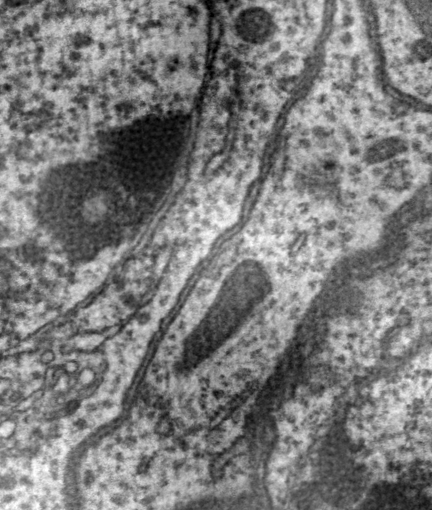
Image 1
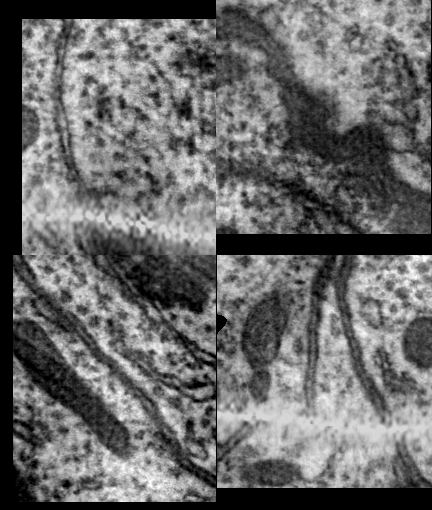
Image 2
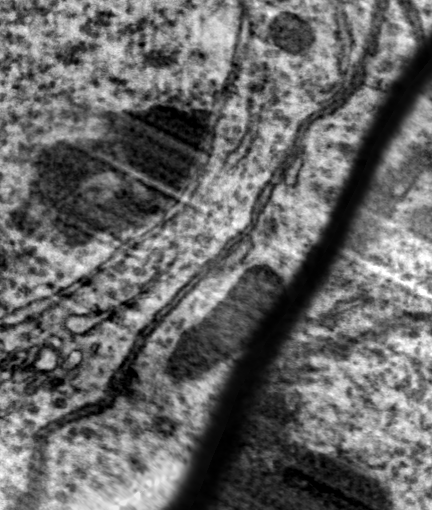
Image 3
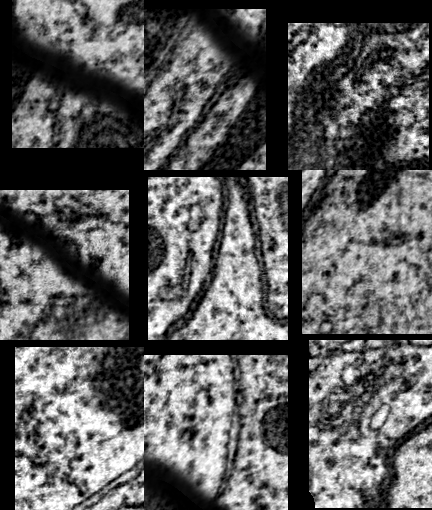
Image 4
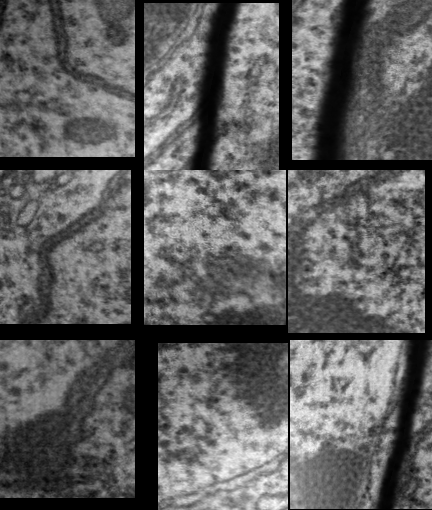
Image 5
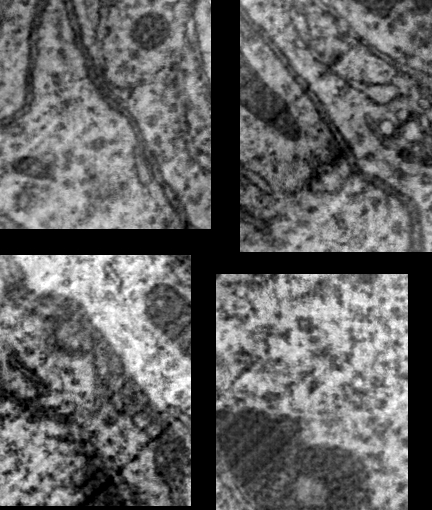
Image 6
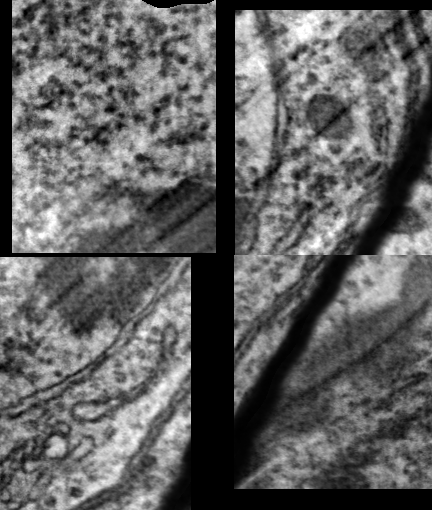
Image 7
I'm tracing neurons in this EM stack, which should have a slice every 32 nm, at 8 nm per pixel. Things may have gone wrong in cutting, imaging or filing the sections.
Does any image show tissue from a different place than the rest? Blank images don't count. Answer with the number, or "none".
none

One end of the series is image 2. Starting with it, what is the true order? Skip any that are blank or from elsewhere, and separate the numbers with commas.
2, 4, 5, 7, 3, 6, 1

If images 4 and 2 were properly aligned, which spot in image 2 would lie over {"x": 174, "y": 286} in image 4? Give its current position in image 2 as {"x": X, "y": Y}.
{"x": 399, "y": 380}

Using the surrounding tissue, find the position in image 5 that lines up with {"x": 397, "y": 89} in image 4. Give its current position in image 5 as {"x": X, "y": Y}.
{"x": 317, "y": 216}

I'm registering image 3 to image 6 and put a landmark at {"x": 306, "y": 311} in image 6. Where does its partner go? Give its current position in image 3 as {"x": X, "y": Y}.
{"x": 101, "y": 5}

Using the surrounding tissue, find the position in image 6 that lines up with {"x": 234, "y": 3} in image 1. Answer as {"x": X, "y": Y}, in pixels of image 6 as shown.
{"x": 169, "y": 5}

